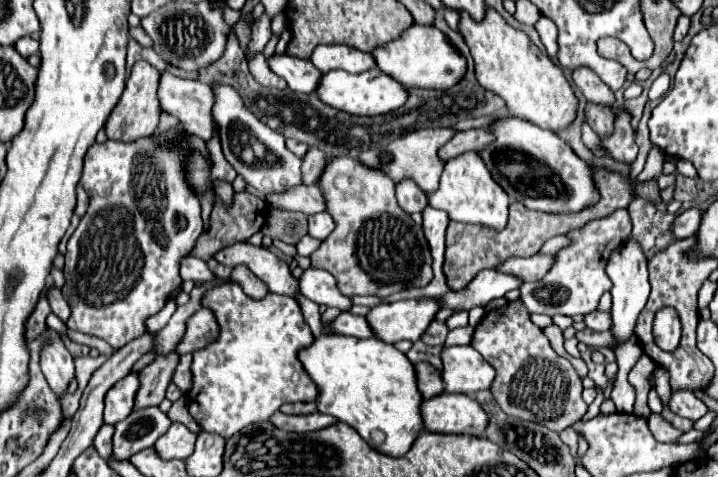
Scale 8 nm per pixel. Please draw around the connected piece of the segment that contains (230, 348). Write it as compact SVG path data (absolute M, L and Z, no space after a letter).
M228 282L228 284L208 290L208 294L202 300L202 306L212 308L220 324L218 340L192 354L194 356L194 362L192 362L194 386L188 392L188 402L190 402L188 408L190 408L192 418L202 426L202 430L216 432L228 438L236 434L236 430L242 430L244 426L256 420L268 420L286 402L314 402L316 400L318 388L298 360L300 348L310 346L314 338L312 338L312 332L308 330L308 324L304 322L302 310L296 298L268 294L264 300L254 300L244 294L240 284Z

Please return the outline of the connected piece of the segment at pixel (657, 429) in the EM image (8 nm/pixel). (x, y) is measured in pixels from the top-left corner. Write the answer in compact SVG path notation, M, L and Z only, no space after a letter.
M652 414L648 418L648 424L650 424L650 430L652 430L654 438L660 440L660 442L676 442L684 434L682 430L674 428L662 414Z

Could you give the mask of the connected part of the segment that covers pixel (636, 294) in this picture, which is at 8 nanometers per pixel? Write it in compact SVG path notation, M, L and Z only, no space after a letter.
M628 240L624 242L614 254L612 258L608 260L608 266L606 266L606 274L610 276L612 280L612 308L610 308L610 316L612 316L612 336L616 340L616 346L624 344L626 340L630 340L634 336L634 326L636 326L636 320L642 312L642 308L646 306L646 300L648 300L648 294L650 294L650 284L648 284L648 270L646 270L646 258L638 246L636 240Z

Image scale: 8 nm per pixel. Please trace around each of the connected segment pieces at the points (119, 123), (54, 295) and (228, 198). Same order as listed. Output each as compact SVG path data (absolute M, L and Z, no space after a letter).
M148 62L134 64L134 68L126 80L124 94L104 124L104 132L106 132L108 140L128 144L138 138L152 136L156 132L158 116L160 116L160 104L156 102L156 82L158 80L160 80L160 72L152 64L148 64Z
M52 286L52 288L46 288L46 292L44 292L44 296L48 298L48 302L50 302L50 308L52 308L52 312L60 318L60 320L68 320L68 314L70 314L70 308L68 308L68 304L66 304L66 300L62 298L62 294L60 294L60 290L56 288L56 286Z
M216 182L216 196L224 202L226 205L230 205L234 196L234 190L233 187L230 186L230 184L226 184L226 182Z

